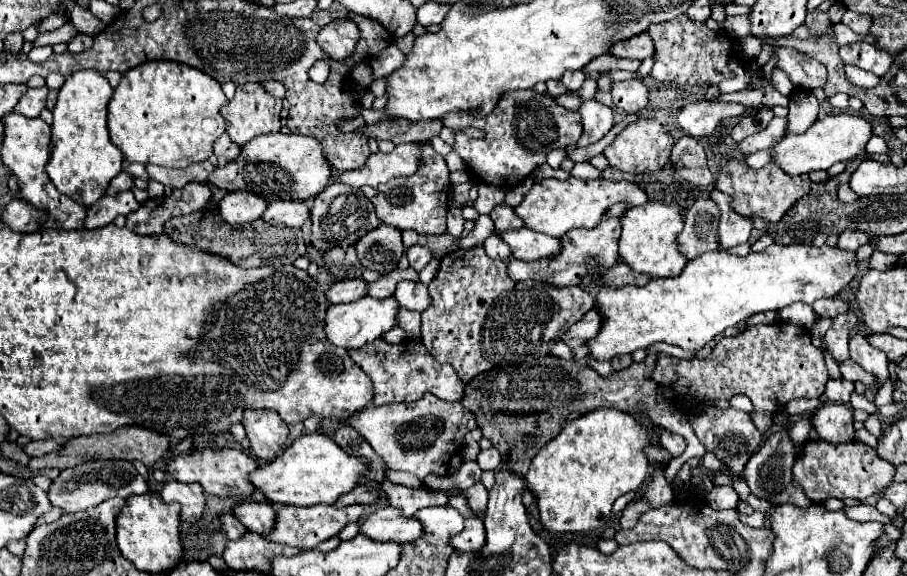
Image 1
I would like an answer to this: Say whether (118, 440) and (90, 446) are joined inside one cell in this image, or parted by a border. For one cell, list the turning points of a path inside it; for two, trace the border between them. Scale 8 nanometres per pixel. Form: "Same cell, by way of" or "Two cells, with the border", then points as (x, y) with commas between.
Same cell, by way of (104, 444)

